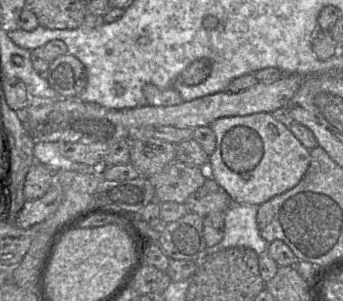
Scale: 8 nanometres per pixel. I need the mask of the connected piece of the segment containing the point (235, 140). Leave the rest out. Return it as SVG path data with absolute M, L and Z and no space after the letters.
M271 113L222 117L213 121L210 127L216 136L216 145L215 150L209 155L206 171L208 176L224 189L233 204L260 206L294 188L309 167L310 150L305 148L289 128L277 121Z

